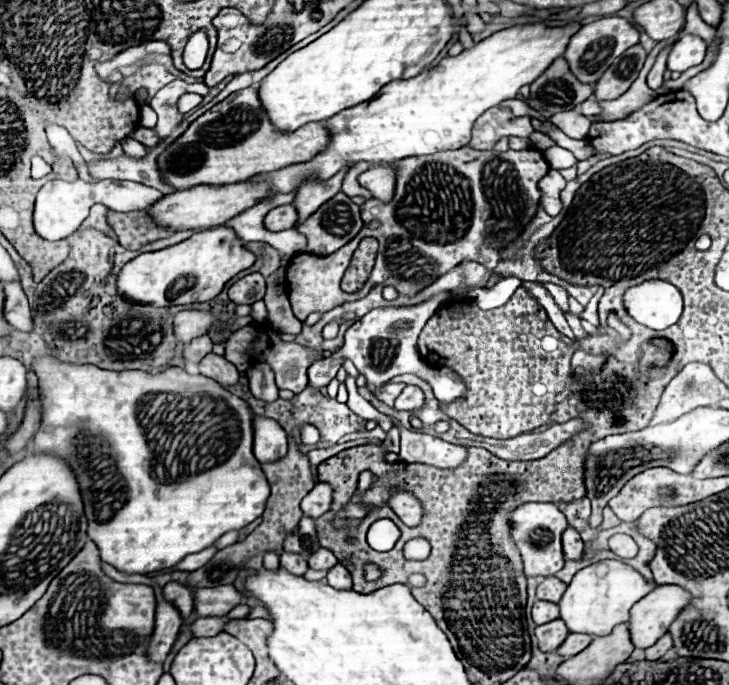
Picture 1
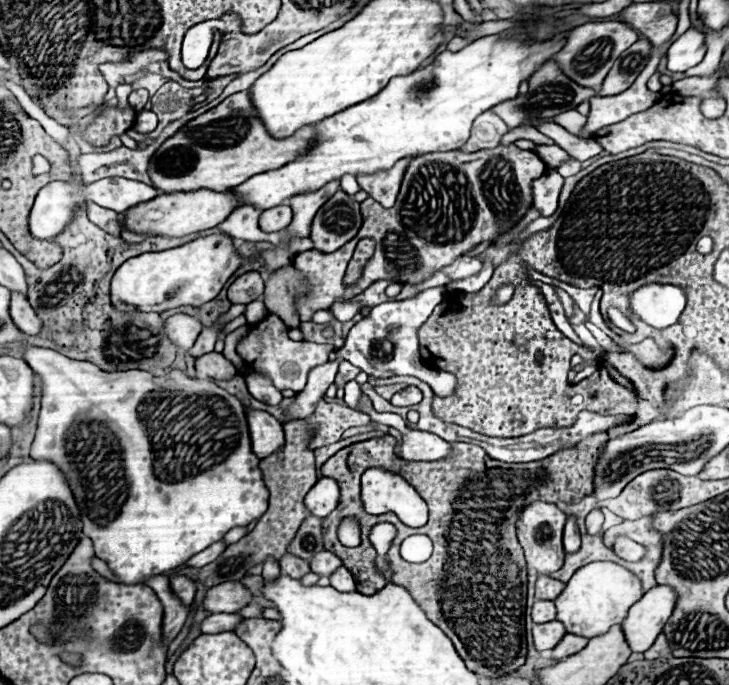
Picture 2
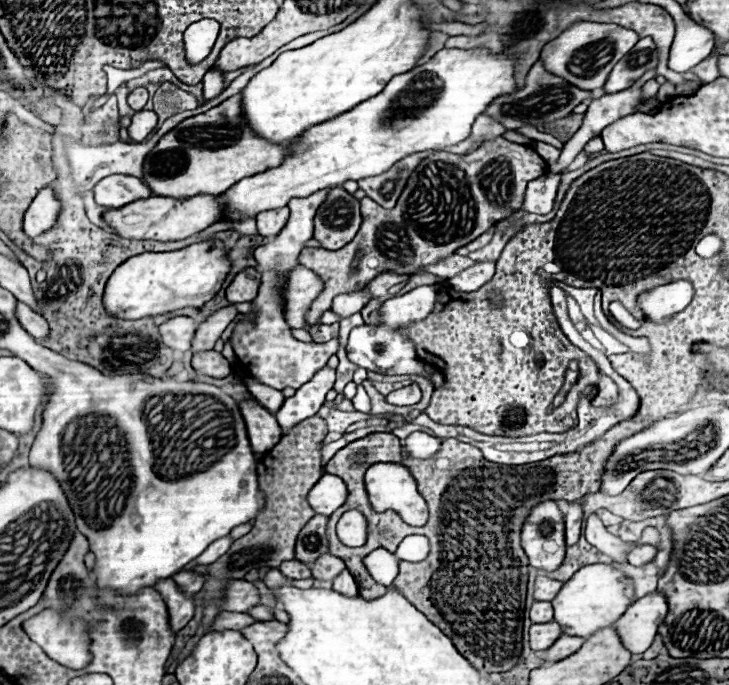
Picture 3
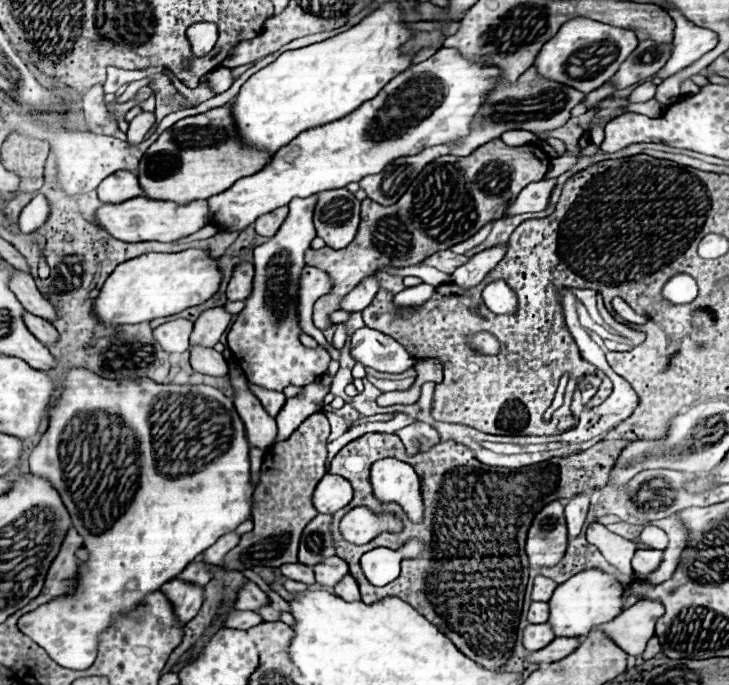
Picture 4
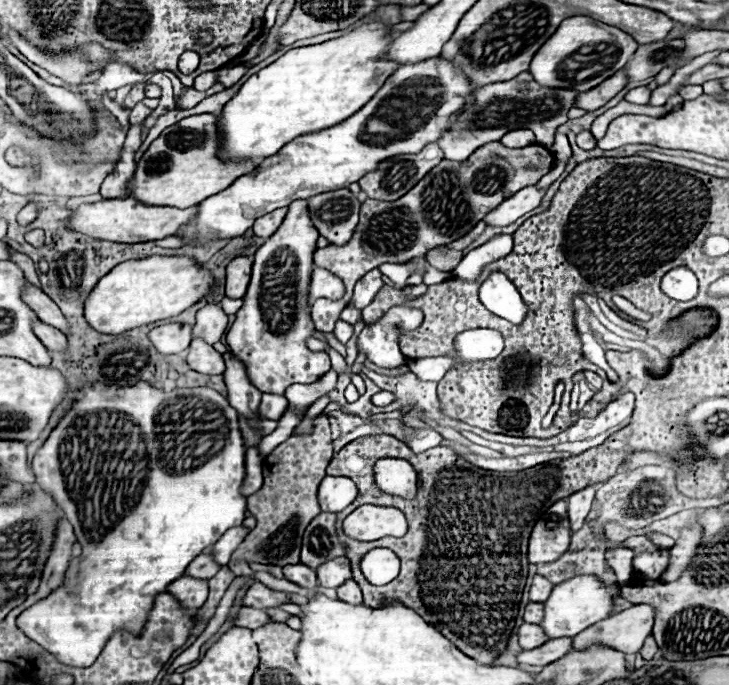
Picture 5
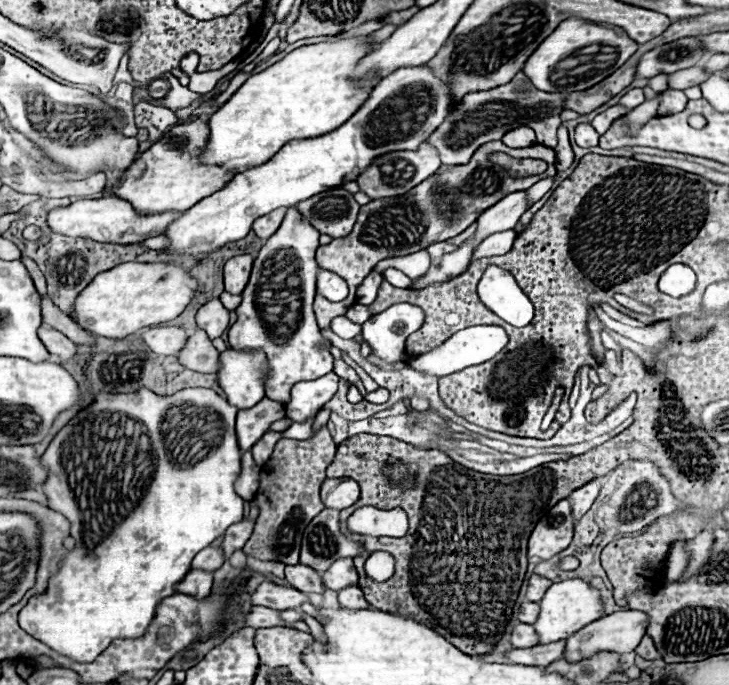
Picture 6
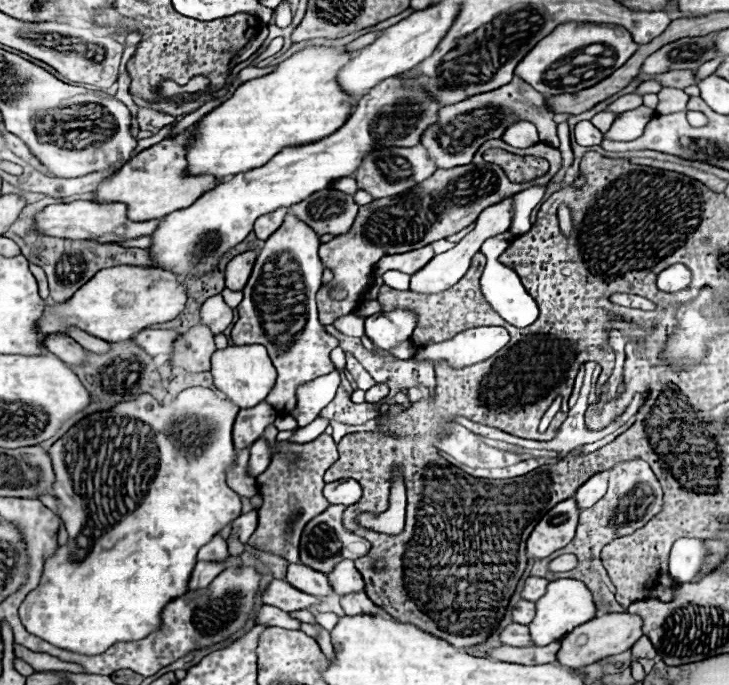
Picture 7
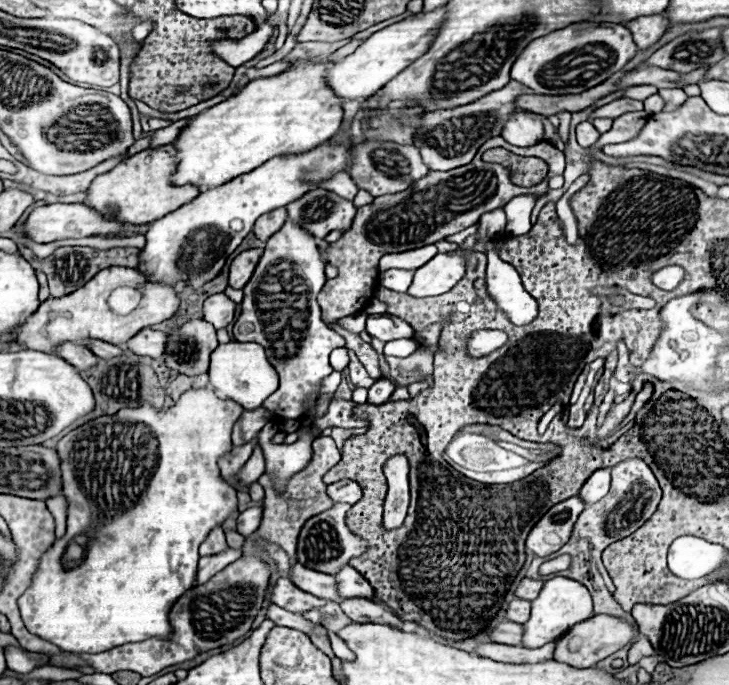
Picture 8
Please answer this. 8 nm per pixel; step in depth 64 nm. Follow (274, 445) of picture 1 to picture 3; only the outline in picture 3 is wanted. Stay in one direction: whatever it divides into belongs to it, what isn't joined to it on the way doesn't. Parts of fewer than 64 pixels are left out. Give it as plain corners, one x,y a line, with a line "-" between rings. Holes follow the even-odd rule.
254,398
242,400
240,404
242,418
246,422
250,446
254,452
268,452
274,444
280,442
282,432
274,414
270,414
266,408
262,408

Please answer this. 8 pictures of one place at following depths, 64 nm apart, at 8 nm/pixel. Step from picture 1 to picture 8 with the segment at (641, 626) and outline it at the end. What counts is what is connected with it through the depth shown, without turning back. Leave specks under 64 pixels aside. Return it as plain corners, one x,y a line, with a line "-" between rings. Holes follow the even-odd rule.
598,614
598,616
592,616
580,624
572,626
562,638
556,640
554,660
570,664
574,668
588,668
588,666
594,666
596,662
608,658
610,654
618,652
622,646
626,646
632,640
632,636
634,636
634,632
632,632
630,622
626,622
622,618

